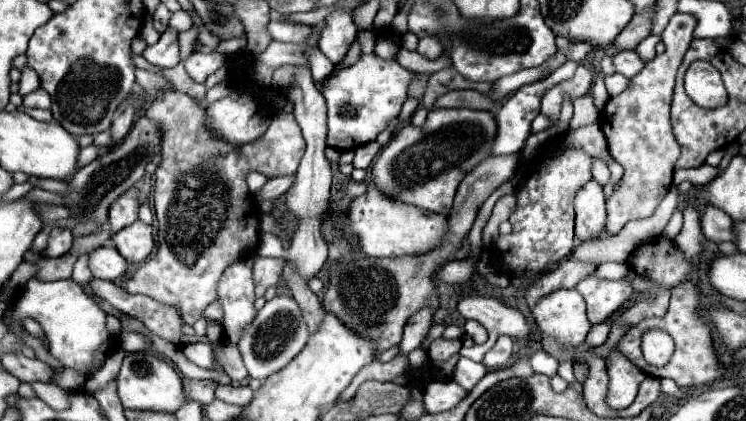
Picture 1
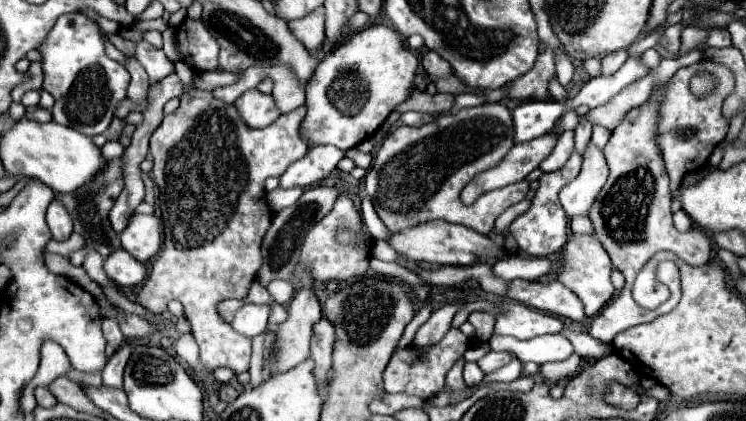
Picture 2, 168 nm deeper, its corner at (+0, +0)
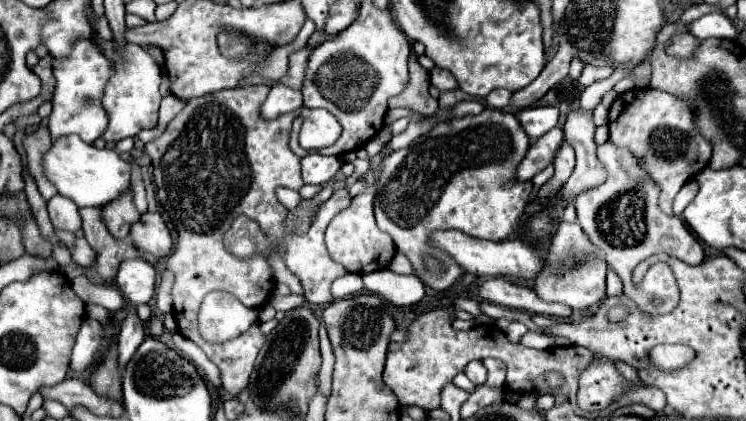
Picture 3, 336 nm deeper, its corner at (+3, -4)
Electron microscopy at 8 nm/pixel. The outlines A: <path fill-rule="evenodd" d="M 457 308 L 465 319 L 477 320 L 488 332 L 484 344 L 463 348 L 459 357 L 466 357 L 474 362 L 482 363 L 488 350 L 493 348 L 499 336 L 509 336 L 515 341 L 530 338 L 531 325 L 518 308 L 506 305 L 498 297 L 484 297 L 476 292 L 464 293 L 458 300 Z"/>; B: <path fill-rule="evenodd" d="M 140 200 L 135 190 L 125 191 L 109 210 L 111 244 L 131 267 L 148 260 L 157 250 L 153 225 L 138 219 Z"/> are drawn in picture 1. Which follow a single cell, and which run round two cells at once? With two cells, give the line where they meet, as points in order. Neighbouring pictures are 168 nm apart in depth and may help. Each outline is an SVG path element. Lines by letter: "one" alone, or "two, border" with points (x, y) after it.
A: one
B: two, border (138, 219), (124, 227), (111, 235)

